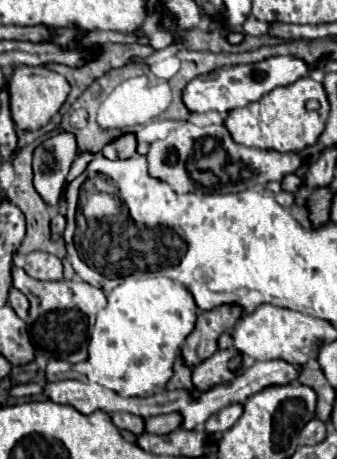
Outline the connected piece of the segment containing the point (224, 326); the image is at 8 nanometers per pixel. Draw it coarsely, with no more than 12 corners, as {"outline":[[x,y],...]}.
{"outline":[[220,305],[198,315],[182,347],[186,367],[206,361],[242,309]]}

